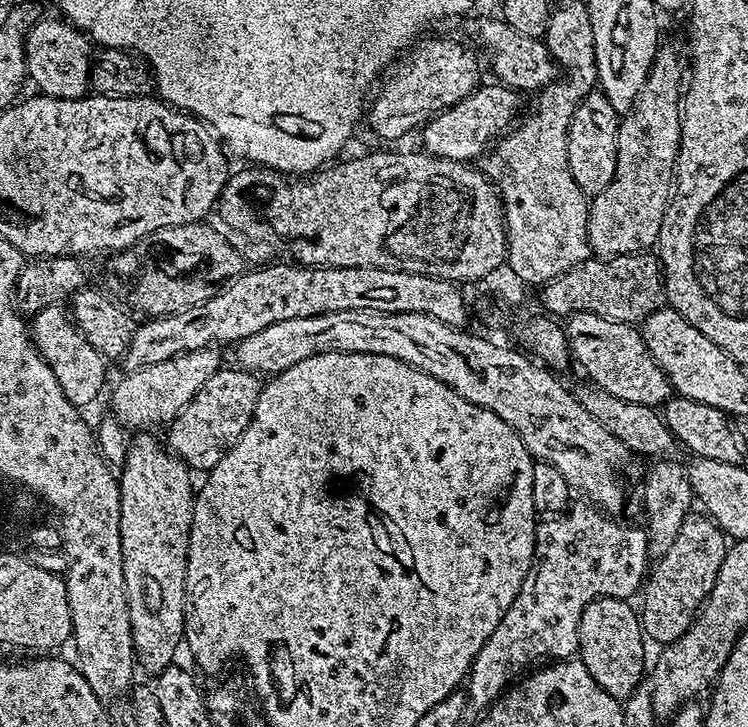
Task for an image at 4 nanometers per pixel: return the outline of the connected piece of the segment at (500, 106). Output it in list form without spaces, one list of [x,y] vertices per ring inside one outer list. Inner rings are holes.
[[[499,82],[486,84],[477,86],[470,95],[462,98],[462,102],[444,109],[423,125],[423,151],[430,156],[441,156],[447,160],[472,162],[475,156],[483,157],[493,147],[494,141],[513,127],[512,119],[520,108],[521,97]]]

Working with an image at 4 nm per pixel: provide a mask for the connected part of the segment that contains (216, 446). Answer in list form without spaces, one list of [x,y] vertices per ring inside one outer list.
[[[239,366],[221,367],[198,390],[192,401],[171,421],[166,444],[189,467],[210,470],[242,438],[248,429],[260,397],[262,380],[257,373],[245,372]]]

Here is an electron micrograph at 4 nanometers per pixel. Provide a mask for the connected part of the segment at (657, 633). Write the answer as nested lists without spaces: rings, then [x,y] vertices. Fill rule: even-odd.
[[[704,514],[696,515],[685,516],[680,533],[674,538],[674,546],[659,557],[657,564],[660,565],[647,577],[642,592],[642,631],[649,641],[657,640],[660,646],[675,643],[695,623],[700,609],[714,590],[718,572],[722,570],[722,562],[730,547],[715,520]]]

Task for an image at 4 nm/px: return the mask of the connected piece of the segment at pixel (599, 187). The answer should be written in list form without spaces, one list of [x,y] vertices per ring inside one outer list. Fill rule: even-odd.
[[[594,90],[578,106],[568,131],[568,165],[572,171],[572,177],[589,197],[605,191],[616,173],[621,122],[621,117],[616,116],[616,112],[618,113],[617,105],[611,104],[604,97],[603,92]]]

